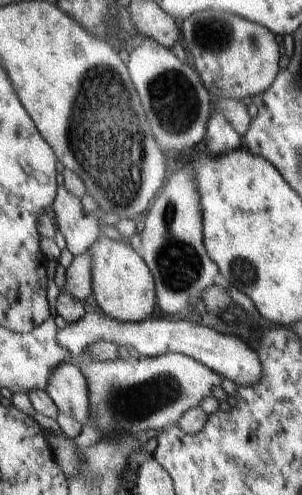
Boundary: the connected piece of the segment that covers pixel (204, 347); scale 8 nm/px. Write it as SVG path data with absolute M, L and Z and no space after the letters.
M89 312L75 322L67 324L64 328L57 329L57 342L69 350L73 359L78 359L85 351L87 344L105 341L127 349L137 350L141 357L157 358L167 353L181 353L197 362L209 367L213 372L219 374L223 379L228 378L237 387L255 386L261 382L263 366L259 362L256 350L249 347L247 342L233 335L218 333L215 329L187 321L186 317L177 322L165 320L165 318L145 319L138 323L124 322L106 317L103 313Z

